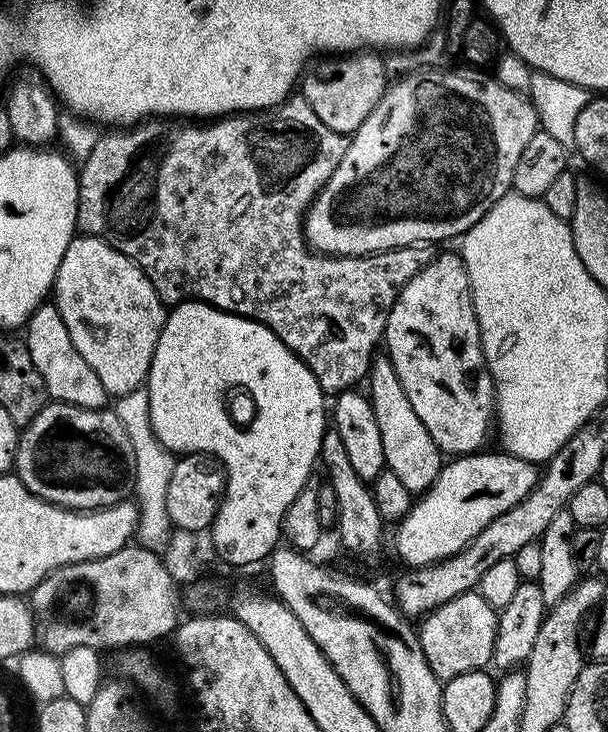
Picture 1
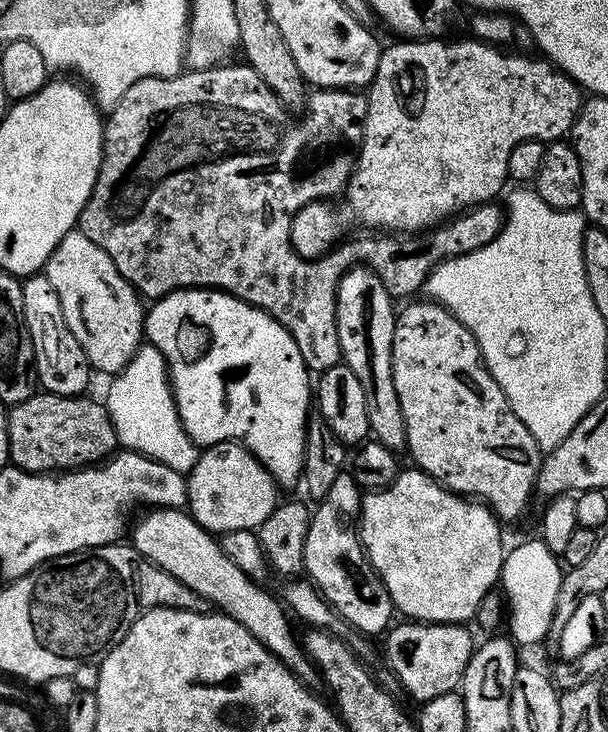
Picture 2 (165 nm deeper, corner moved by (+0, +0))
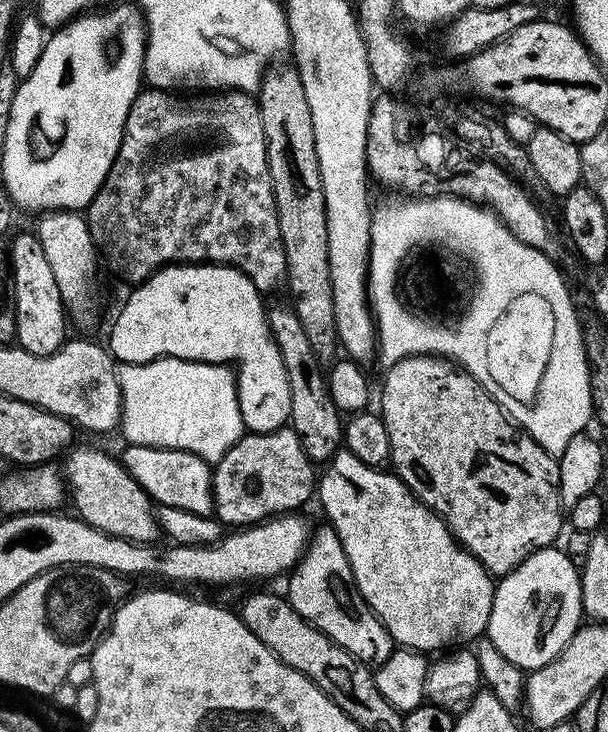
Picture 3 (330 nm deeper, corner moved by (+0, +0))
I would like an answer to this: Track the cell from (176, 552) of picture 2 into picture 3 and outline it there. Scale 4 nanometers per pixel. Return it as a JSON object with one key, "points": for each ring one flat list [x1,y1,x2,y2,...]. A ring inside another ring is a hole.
{"points":[[75,448,63,457,65,460,64,464,62,463,62,475,70,493,70,504,72,500,73,506,76,507,75,515,106,534,126,538,130,542,150,544,159,541,162,533,154,501,125,470,123,463,117,457,115,460,96,448]]}

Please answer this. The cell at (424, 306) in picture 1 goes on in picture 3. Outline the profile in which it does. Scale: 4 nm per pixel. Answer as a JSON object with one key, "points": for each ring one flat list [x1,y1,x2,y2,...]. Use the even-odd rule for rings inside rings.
{"points":[[417,354,415,356,403,356,396,364,387,365,384,376,384,385,378,388,378,411,386,422,386,430,390,434,390,450,392,458,390,468,400,481,412,491,417,500,420,500,431,512,443,520,444,525,452,533,452,537,476,559,484,569,493,577,499,578,508,572,513,572,522,561,539,548,553,547,561,539,560,527,565,527,566,512,560,506,560,491,558,490,558,474,560,466,557,457,551,456,534,438,529,436,523,428,517,426,510,419,507,412,500,407,489,392,474,379,469,372,457,366,451,359,440,354]]}

